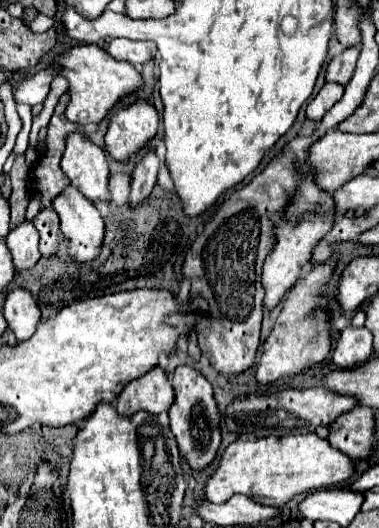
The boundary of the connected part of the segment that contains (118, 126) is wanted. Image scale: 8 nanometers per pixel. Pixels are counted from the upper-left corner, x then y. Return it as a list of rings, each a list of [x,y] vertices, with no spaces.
[[[148,99],[114,111],[108,121],[106,149],[118,161],[128,161],[158,131],[158,111]]]

